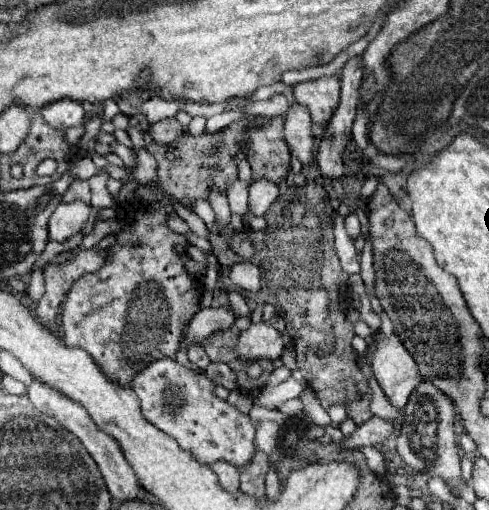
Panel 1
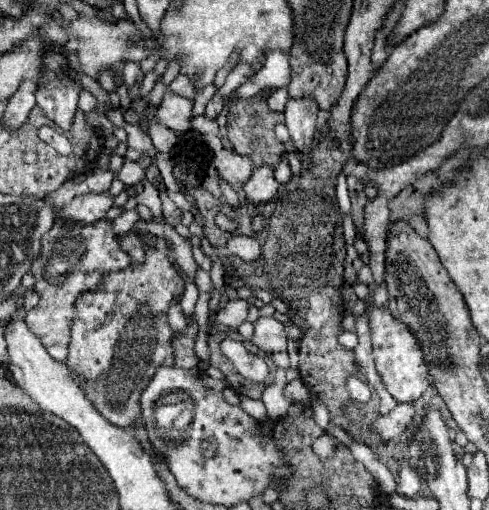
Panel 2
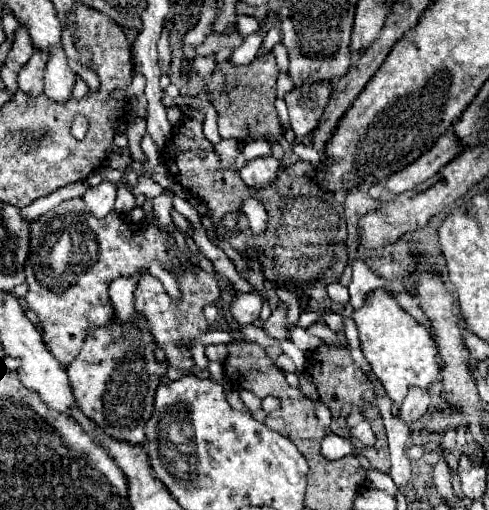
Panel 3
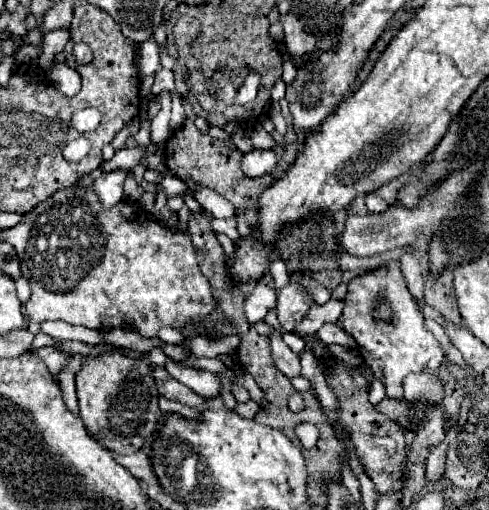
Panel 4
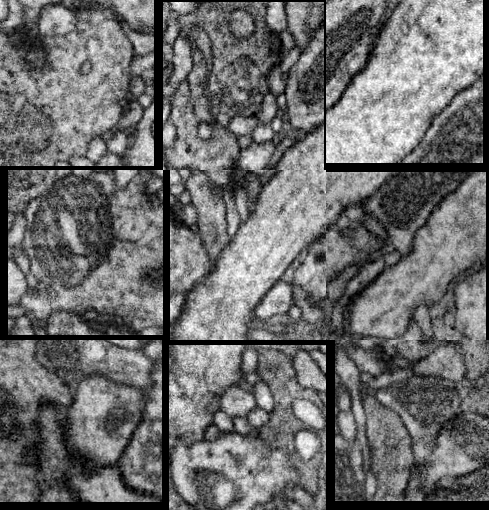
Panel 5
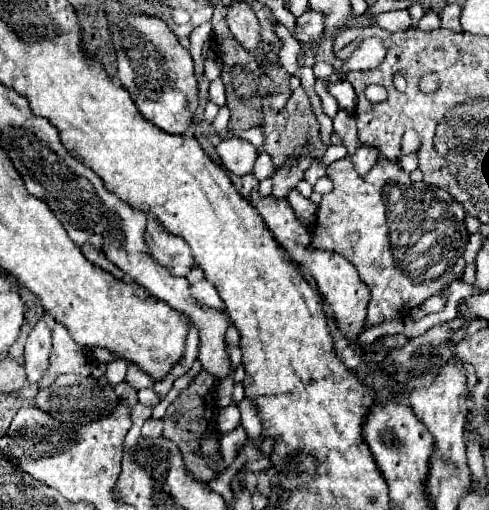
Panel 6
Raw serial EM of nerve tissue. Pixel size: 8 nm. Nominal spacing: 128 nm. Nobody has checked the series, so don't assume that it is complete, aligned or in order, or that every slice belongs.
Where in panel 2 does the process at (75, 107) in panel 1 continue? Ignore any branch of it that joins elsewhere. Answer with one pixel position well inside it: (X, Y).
(60, 98)

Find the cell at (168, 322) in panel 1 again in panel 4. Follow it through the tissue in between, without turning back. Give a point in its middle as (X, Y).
(119, 402)

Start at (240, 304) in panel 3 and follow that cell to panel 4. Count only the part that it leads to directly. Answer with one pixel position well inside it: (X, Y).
(264, 299)

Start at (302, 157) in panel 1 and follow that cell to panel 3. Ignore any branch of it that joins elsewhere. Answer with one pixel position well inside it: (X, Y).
(307, 104)

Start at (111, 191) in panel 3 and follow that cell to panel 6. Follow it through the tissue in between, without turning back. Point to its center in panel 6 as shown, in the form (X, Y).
(362, 161)

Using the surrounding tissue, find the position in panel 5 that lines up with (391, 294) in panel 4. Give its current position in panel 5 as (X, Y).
(387, 295)

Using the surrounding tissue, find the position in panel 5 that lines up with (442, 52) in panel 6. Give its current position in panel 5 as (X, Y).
(37, 47)

